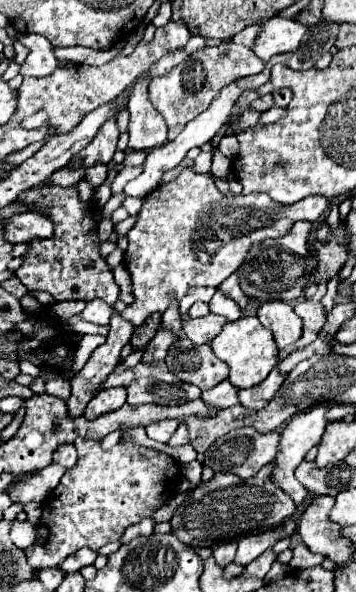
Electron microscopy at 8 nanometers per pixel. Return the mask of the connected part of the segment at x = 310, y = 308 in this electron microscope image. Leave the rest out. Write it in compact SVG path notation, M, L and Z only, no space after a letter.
M304 299L304 301L298 301L298 303L294 305L294 311L296 311L296 315L304 321L302 337L300 337L296 343L292 343L292 347L284 347L284 351L278 353L278 361L282 361L284 357L288 357L292 351L302 349L302 347L306 347L308 343L312 343L312 341L316 339L316 335L320 333L322 325L326 323L326 315L324 315L324 309L322 309L320 303L312 303L312 301L306 301L306 299Z

